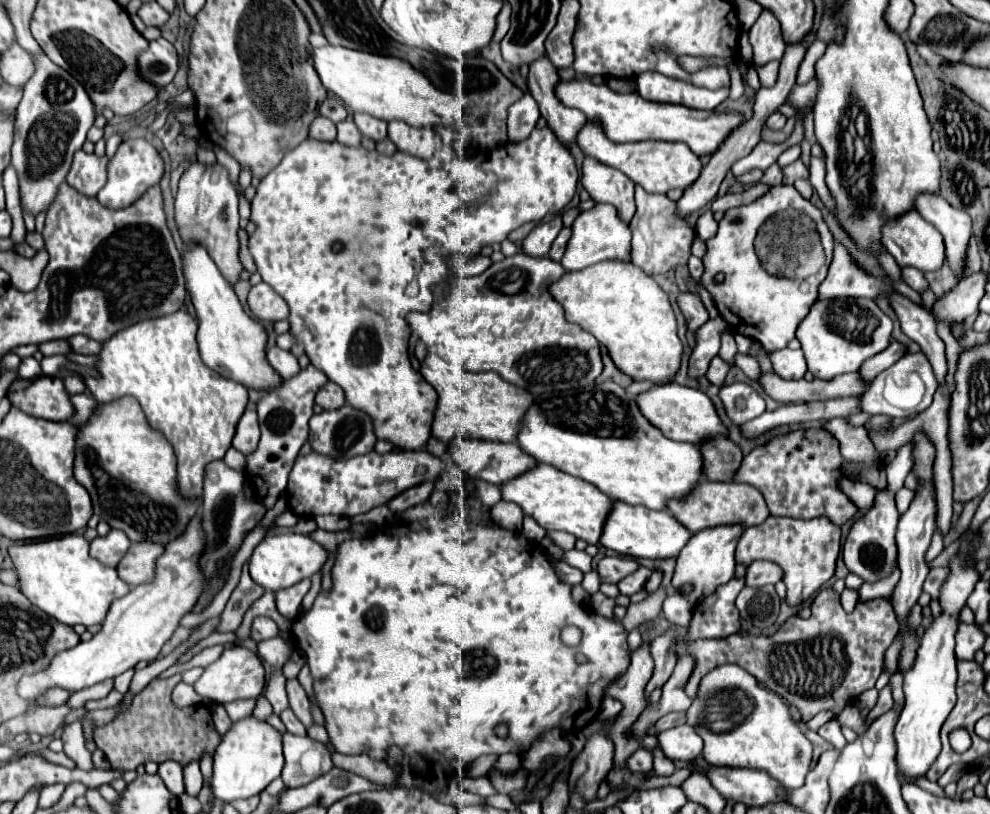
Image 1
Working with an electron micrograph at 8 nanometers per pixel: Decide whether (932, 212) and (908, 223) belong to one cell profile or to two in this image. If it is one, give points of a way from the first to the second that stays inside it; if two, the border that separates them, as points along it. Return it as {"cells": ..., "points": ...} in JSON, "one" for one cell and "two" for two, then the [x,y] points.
{"cells":"two","points":[[915,209],[943,235],[946,248],[946,263]]}

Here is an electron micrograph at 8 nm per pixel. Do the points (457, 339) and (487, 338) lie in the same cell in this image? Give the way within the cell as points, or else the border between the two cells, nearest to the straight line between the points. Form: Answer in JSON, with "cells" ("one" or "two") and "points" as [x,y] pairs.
{"cells":"one","points":[[464,342]]}

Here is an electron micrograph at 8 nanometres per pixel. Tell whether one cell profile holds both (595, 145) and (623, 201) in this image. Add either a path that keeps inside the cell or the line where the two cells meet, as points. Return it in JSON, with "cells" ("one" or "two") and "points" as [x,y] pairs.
{"cells":"two","points":[[585,155],[592,156],[595,160],[620,170],[636,185]]}

